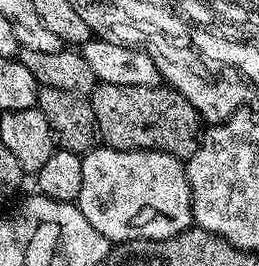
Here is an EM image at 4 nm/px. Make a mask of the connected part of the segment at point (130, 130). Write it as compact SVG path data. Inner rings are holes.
M101 82L92 91L90 101L99 141L114 150L157 150L187 160L200 146L202 119L199 112L167 84L123 86Z

